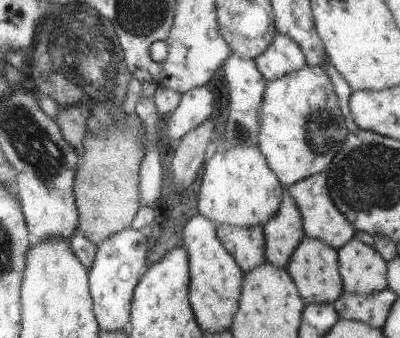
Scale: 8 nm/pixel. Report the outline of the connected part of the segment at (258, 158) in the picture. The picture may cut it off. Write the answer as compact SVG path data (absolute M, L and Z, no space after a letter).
M223 133L214 139L216 151L203 164L202 184L197 207L200 215L209 218L216 226L231 224L240 228L260 226L268 222L280 208L284 187L268 166L266 158L257 146L232 146Z

